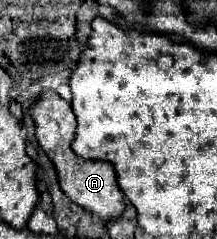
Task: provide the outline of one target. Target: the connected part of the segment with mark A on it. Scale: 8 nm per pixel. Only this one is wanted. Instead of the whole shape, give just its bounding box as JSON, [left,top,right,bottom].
[29,89,123,221]

